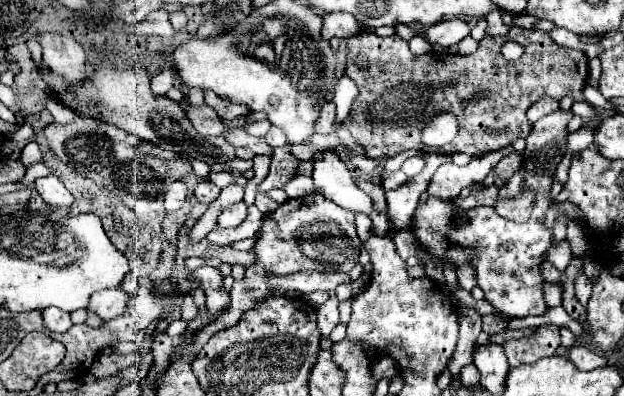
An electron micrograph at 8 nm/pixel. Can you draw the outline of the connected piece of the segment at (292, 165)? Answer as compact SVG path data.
M283 146L283 148L275 148L273 156L271 156L271 170L267 174L267 178L258 185L259 190L273 190L273 188L283 188L289 180L295 178L299 168L299 160L295 156L291 156L291 146Z

